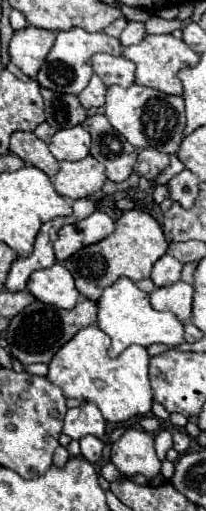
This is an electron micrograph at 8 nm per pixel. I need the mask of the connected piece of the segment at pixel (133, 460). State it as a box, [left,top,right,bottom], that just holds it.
[112,427,160,479]

